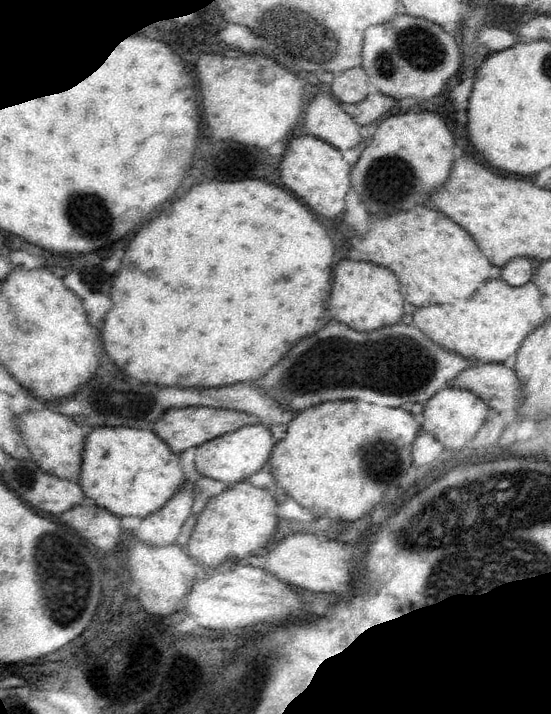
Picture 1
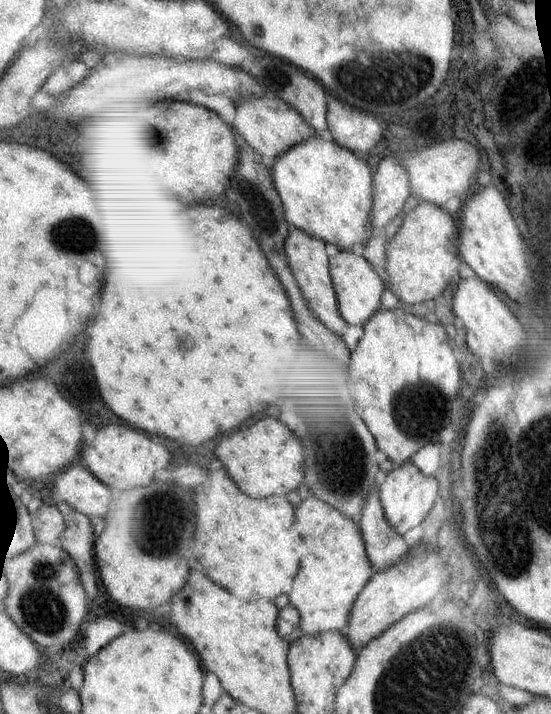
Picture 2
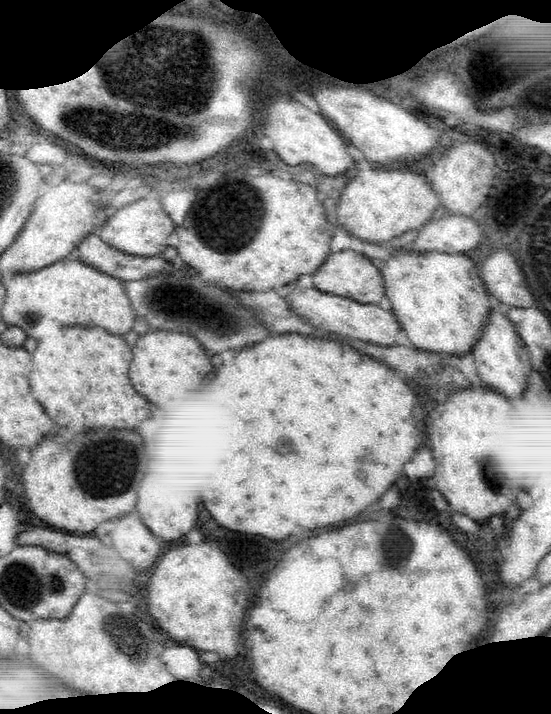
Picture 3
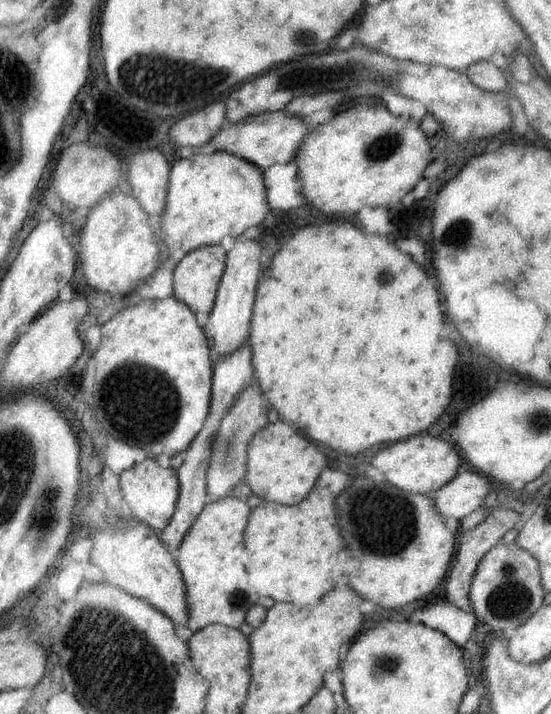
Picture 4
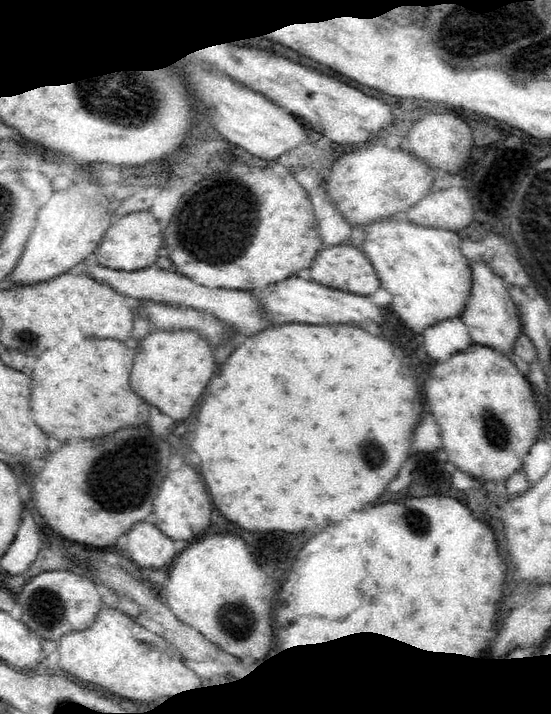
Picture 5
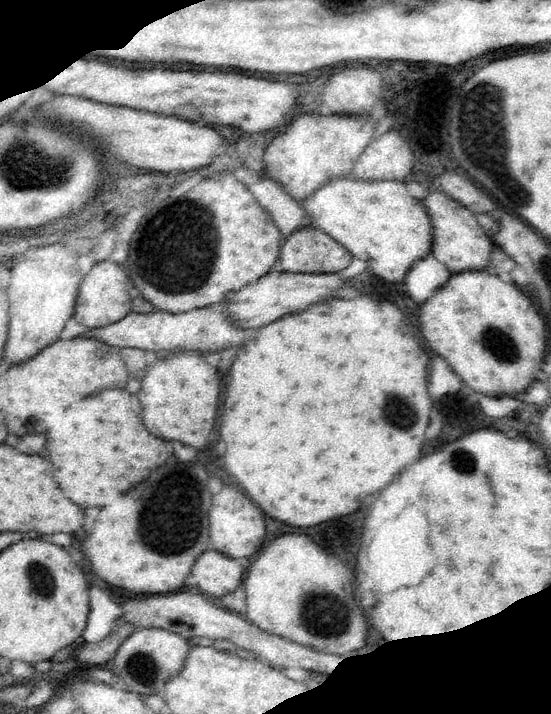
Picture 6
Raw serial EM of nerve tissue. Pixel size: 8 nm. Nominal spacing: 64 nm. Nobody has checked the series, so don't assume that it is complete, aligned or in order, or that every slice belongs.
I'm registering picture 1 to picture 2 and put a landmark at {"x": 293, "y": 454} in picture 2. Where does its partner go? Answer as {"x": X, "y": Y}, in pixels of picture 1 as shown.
{"x": 372, "y": 324}

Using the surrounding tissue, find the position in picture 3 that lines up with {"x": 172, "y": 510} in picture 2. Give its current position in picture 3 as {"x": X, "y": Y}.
{"x": 116, "y": 458}

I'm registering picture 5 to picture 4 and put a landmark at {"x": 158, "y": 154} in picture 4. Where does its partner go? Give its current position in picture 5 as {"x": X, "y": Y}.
{"x": 466, "y": 219}

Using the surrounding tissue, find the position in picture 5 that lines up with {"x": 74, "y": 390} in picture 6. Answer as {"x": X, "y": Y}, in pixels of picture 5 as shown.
{"x": 75, "y": 321}

